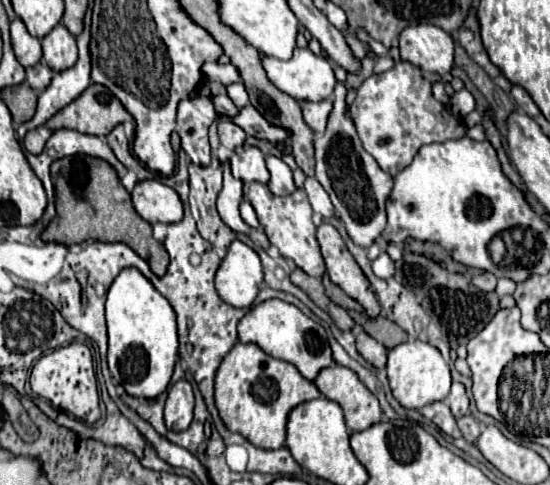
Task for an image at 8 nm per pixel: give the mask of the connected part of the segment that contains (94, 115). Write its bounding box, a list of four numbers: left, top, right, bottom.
[23,84,133,154]

